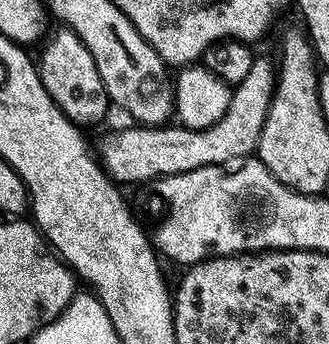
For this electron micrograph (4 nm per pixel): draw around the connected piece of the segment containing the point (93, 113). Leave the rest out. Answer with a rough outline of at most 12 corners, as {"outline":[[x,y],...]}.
{"outline":[[73,30],[47,35],[40,78],[77,126],[102,121],[110,99]]}

